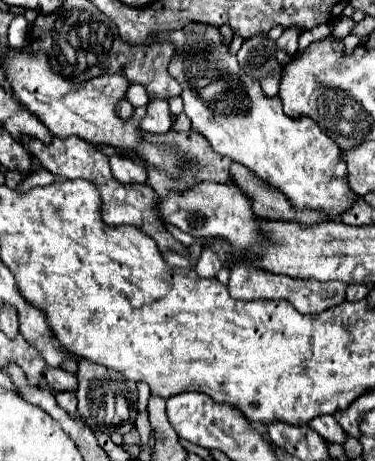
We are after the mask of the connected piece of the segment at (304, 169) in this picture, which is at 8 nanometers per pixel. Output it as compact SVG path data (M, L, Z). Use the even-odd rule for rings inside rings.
M186 26L184 30L166 32L162 42L172 42L178 50L178 58L170 64L170 74L182 86L182 100L186 102L184 114L192 120L192 128L204 134L218 154L244 164L258 178L270 182L296 210L324 212L326 220L338 220L350 210L358 194L348 188L348 166L342 160L342 148L314 120L288 118L278 96L266 98L258 82L246 76L238 60L228 54L218 28ZM194 82L216 82L212 86L216 92L210 100L204 100L198 92L200 86L194 86Z

